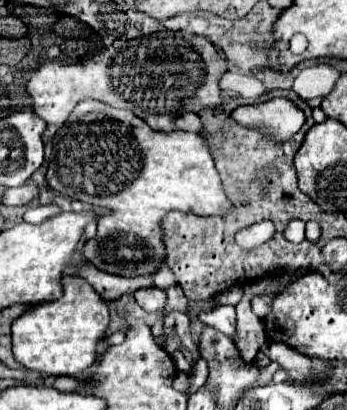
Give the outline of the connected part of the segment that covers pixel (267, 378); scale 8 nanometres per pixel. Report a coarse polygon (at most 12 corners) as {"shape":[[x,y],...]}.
{"shape":[[272,361],[251,388],[268,385],[280,365]]}

